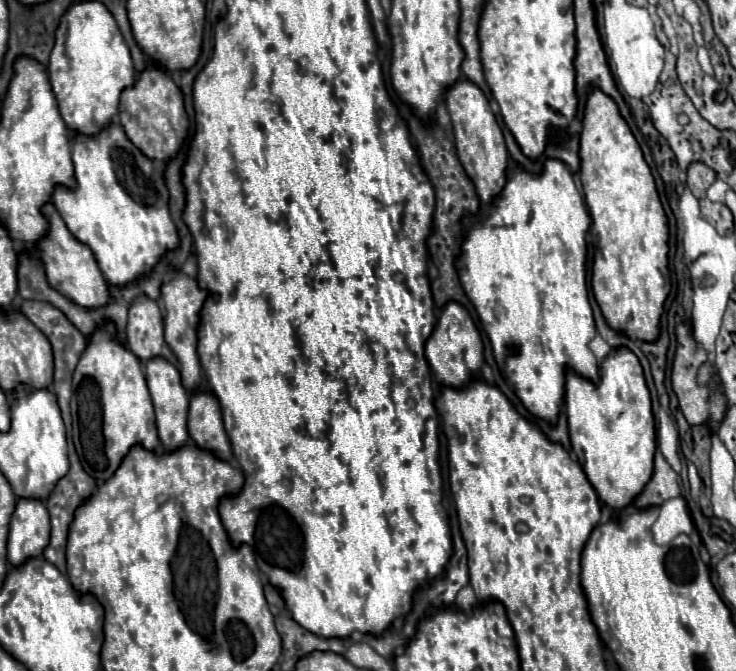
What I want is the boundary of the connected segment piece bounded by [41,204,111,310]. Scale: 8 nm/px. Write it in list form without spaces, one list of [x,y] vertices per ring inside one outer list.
[[[47,204],[43,208],[43,212],[49,218],[49,234],[41,240],[41,260],[45,266],[47,282],[59,294],[63,294],[67,300],[71,300],[73,304],[77,304],[81,308],[93,310],[93,308],[105,306],[111,300],[109,282],[103,278],[99,264],[95,260],[95,254],[87,246],[83,246],[81,242],[75,242],[75,238],[67,230],[63,218],[59,216],[59,212],[55,210],[53,204]]]

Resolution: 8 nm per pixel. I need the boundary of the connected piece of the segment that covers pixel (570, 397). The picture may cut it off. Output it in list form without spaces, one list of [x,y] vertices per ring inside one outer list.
[[[627,348],[611,350],[601,366],[599,384],[591,384],[573,372],[567,372],[565,412],[571,446],[591,486],[605,506],[615,514],[621,512],[651,480],[653,454],[657,450],[651,396],[637,356]]]

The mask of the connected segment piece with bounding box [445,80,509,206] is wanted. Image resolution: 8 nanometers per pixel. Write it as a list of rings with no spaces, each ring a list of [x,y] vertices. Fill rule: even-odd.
[[[467,80],[457,82],[451,90],[447,90],[445,104],[451,114],[459,160],[467,176],[473,180],[479,200],[489,206],[503,192],[507,182],[507,170],[509,170],[509,154],[507,154],[501,128],[495,122],[495,116],[489,108],[485,94],[473,82],[467,82]]]

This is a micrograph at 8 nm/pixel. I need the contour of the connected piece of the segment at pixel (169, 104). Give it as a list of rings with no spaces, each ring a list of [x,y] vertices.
[[[147,68],[133,88],[123,90],[119,106],[119,124],[127,138],[149,158],[167,164],[183,148],[189,134],[189,118],[183,108],[181,90],[165,70]]]

